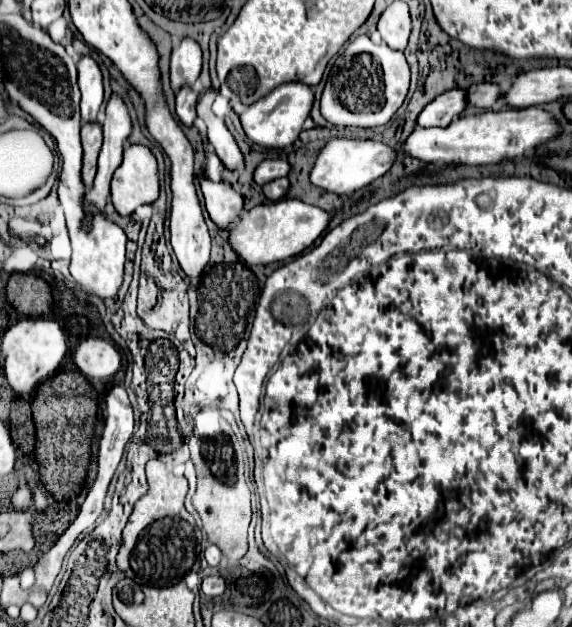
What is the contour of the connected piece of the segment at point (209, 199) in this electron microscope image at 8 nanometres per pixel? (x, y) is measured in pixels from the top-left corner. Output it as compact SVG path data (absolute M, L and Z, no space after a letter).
M201 176L201 190L211 220L221 228L231 228L243 208L243 196L223 180L215 182L207 176Z

